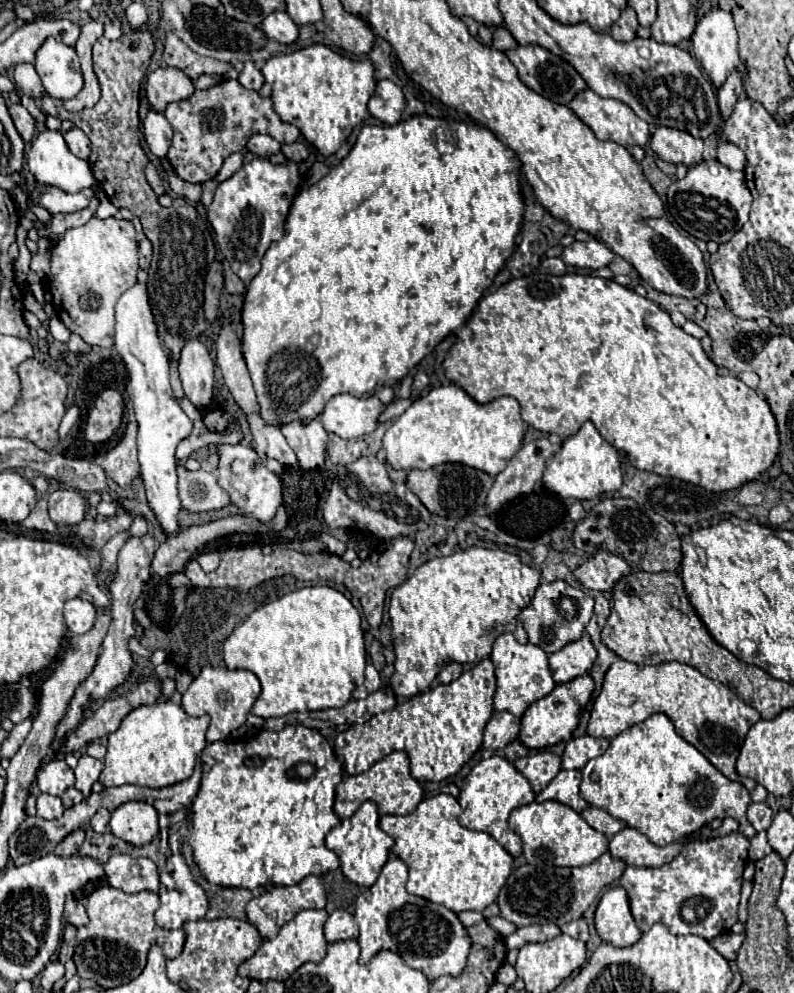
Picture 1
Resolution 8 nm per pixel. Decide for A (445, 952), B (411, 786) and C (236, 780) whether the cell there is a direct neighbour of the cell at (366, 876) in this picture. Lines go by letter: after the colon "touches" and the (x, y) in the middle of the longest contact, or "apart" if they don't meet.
A: touches (379, 874)
B: touches (361, 804)
C: touches (329, 848)

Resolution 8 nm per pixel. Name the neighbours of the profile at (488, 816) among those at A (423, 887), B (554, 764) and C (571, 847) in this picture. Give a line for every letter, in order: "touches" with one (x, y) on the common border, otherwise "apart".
A: touches (484, 832)
B: touches (524, 778)
C: touches (513, 830)

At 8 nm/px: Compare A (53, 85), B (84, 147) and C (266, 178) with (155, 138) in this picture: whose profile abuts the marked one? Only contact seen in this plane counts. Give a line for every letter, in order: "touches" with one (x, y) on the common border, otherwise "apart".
A: apart
B: apart
C: apart

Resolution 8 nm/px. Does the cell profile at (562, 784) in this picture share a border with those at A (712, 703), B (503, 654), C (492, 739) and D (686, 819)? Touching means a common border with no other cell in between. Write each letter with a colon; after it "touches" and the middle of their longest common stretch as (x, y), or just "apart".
A: apart
B: apart
C: apart
D: touches (579, 790)

